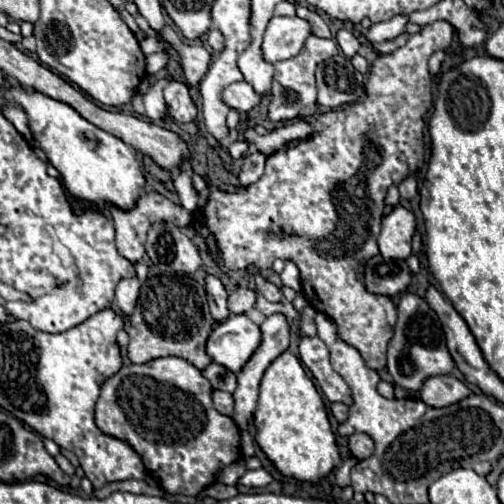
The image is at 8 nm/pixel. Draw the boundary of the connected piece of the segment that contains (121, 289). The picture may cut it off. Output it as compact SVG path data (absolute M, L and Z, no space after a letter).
M137 277L119 281L119 285L115 289L115 303L117 303L117 307L119 307L119 311L123 315L131 315L133 313L137 297L139 297L139 289L141 289L141 283L139 283Z

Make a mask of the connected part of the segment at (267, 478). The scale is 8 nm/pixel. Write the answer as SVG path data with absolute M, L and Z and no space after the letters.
M255 469L255 471L247 471L241 479L239 479L239 483L241 485L245 485L245 487L265 487L265 485L269 485L273 481L273 477L271 477L271 473L267 471L267 469Z

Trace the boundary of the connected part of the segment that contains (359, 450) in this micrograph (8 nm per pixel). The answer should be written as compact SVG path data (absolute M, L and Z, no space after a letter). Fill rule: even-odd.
M355 433L355 435L349 437L349 453L351 453L357 461L371 457L371 455L373 455L373 449L375 449L375 445L373 445L373 439L371 439L369 435L365 435L365 433Z

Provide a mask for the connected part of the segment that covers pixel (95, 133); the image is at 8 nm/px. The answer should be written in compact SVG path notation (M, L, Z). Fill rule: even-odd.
M9 87L5 99L25 111L33 139L45 151L49 163L61 173L67 191L75 199L91 201L93 205L109 203L121 209L131 209L135 205L145 185L145 177L137 155L129 145L83 119L67 103L51 99L35 89Z

